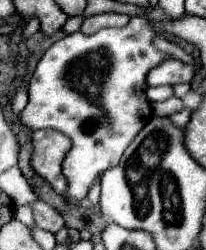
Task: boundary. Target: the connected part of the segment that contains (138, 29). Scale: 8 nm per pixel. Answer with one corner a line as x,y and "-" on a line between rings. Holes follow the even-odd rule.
132,17
122,29
100,29
94,35
66,35
64,39
56,41
38,61
28,85
30,99
26,109
20,113
20,121
32,131
54,129
72,139
72,149
62,163
64,177
68,179
68,191
64,191
66,201
76,203
84,199
92,181
106,169
118,165
124,149
152,117
150,103
146,99
146,73
166,59
166,55
152,45
152,39
154,31
148,27
148,23
142,17
-
74,81
84,83
84,89
80,89

